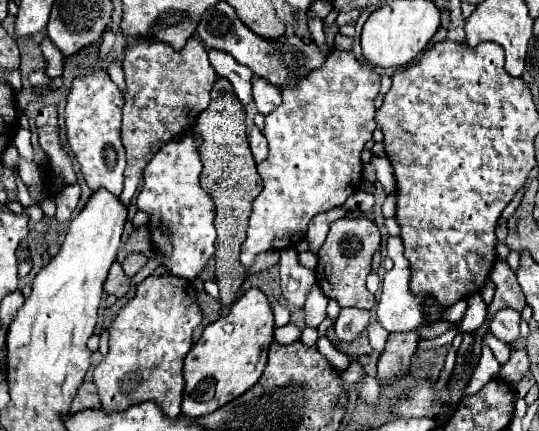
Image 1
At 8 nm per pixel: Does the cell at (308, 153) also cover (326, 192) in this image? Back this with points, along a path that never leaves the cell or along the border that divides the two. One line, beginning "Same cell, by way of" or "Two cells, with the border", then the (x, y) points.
Same cell, by way of (329, 174)

